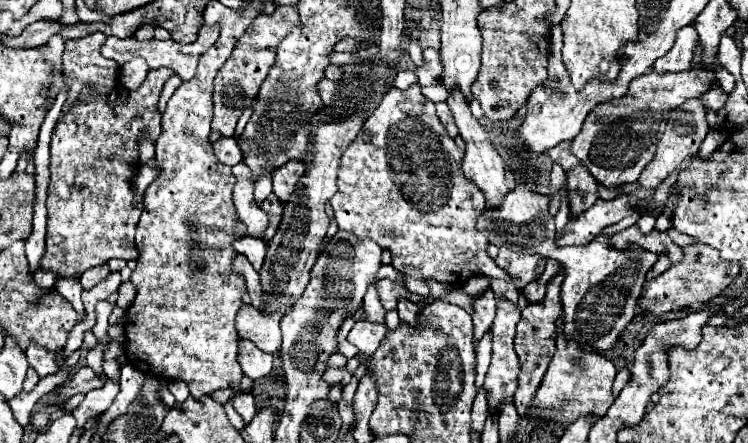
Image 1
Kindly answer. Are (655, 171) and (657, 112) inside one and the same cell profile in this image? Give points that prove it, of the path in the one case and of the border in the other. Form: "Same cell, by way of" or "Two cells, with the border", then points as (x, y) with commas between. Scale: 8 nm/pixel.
Two cells, with the border (638, 181), (645, 166), (652, 161), (656, 154), (657, 144), (660, 142), (661, 134), (665, 133), (669, 114), (674, 109), (677, 109)

